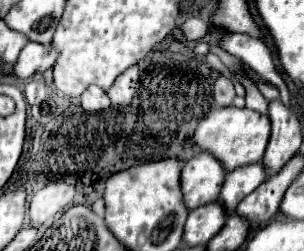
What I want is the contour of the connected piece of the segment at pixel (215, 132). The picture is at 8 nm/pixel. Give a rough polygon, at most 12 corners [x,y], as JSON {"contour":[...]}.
{"contour":[[216,108],[194,140],[226,172],[262,160],[270,118]]}

